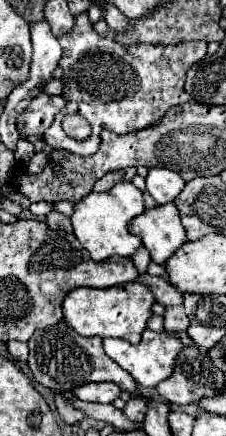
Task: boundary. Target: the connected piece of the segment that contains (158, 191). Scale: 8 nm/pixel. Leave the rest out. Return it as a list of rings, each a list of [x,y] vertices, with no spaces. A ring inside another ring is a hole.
[[[153,167],[147,175],[147,191],[149,195],[159,203],[171,203],[183,189],[185,181],[177,171],[165,169],[165,167]]]

